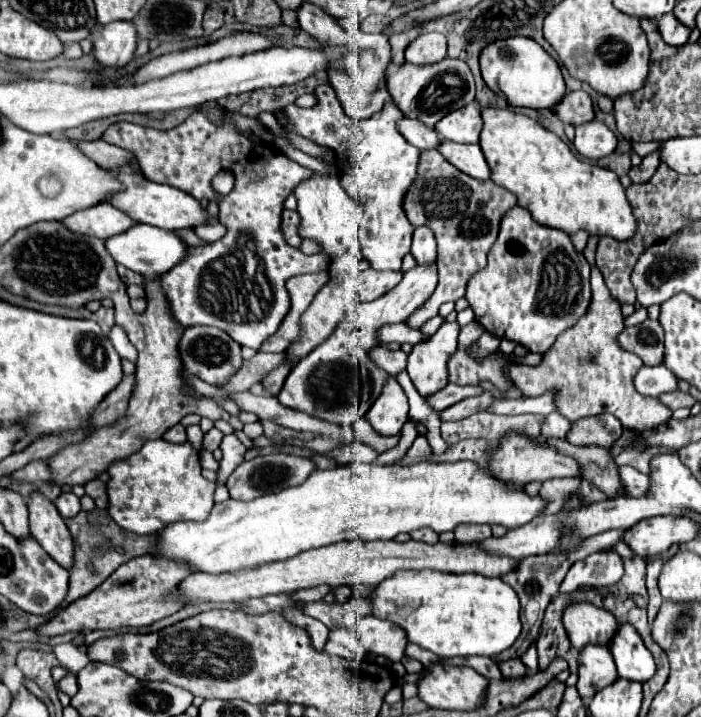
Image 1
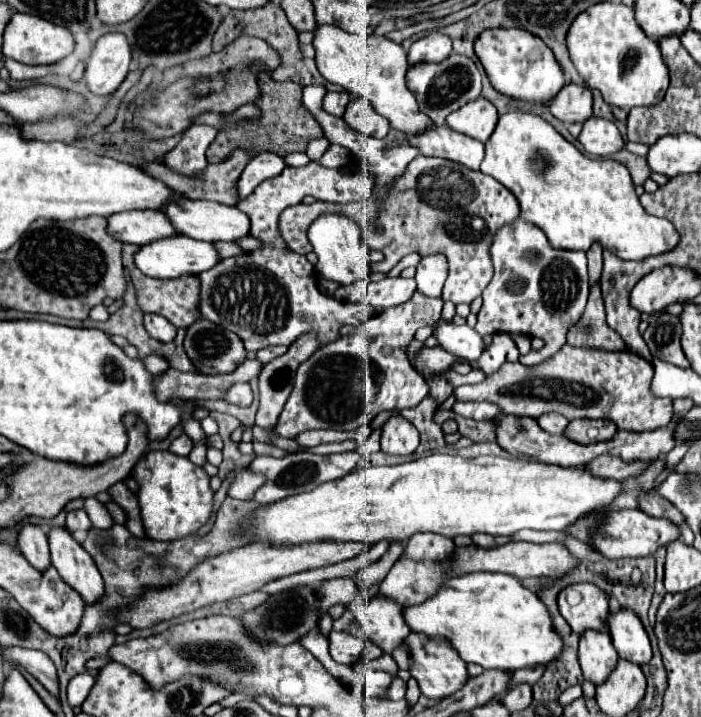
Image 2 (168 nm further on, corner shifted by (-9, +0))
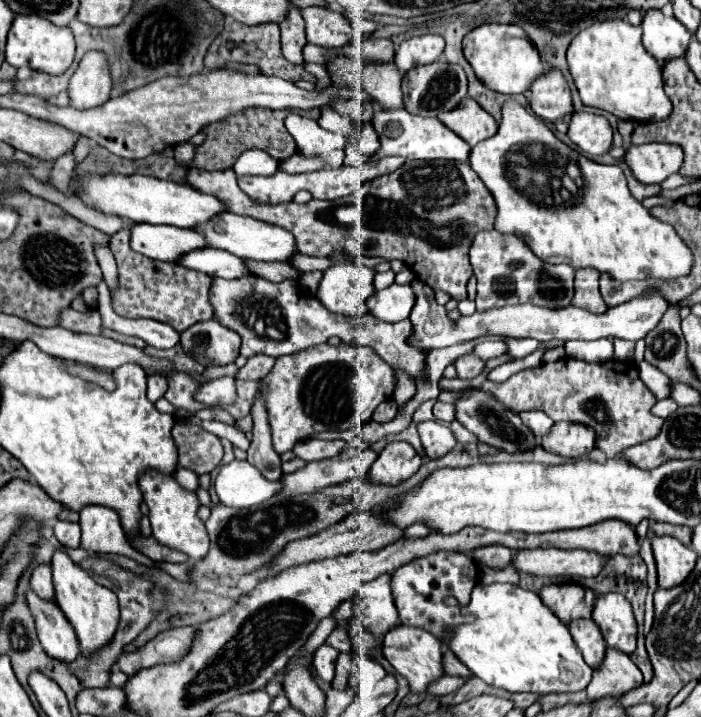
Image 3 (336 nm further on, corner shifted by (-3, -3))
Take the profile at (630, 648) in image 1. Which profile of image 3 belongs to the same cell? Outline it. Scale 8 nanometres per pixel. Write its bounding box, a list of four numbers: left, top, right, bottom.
[592,594,636,654]

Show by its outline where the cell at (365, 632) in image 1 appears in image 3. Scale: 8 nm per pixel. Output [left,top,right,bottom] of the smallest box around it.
[354,576,398,636]

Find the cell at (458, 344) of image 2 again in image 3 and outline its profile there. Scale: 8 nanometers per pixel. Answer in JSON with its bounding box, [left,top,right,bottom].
[472,340,506,360]

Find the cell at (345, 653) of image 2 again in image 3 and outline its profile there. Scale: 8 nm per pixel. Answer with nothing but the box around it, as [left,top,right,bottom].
[314,644,338,682]

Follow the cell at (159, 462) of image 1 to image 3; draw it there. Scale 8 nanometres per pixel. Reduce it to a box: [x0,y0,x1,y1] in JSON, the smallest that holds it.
[138,470,210,560]

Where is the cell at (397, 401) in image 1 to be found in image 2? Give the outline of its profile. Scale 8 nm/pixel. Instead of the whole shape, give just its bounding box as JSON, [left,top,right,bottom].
[382,413,420,455]

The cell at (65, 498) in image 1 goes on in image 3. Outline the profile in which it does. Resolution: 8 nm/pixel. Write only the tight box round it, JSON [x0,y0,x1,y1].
[54,520,82,548]

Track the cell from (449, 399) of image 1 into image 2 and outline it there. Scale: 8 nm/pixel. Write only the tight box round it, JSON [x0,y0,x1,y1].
[454,345,672,431]

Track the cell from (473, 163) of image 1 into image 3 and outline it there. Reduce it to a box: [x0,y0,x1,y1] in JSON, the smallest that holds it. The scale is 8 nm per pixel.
[370,110,470,162]

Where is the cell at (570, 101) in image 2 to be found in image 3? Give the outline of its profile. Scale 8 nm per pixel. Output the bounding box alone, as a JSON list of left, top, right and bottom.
[530,68,574,122]

